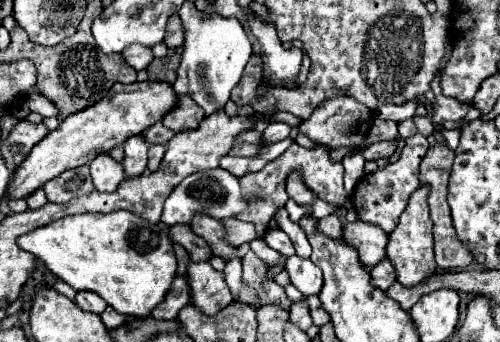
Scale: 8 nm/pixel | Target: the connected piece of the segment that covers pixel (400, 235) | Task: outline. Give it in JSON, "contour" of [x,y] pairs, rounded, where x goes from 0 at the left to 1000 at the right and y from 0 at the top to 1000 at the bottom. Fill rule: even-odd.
{"contour":[[[844,538],[820,573],[820,591],[816,591],[812,614],[804,620],[792,673],[780,684],[780,708],[776,708],[776,725],[772,725],[776,760],[792,784],[792,813],[808,836],[828,836],[828,830],[852,819],[856,807],[864,807],[872,795],[868,702],[864,702],[864,643],[860,643],[860,614],[856,614],[856,591],[852,591],[856,585],[856,561],[860,561],[860,544]]]}

